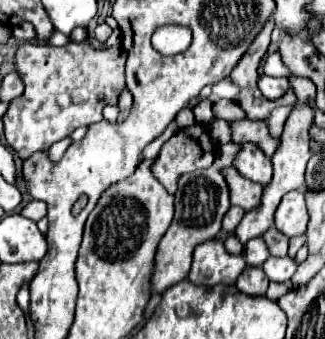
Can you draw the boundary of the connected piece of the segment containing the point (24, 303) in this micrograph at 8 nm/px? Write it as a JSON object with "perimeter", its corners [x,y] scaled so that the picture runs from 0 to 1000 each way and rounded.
{"perimeter":[[[80,835],[68,844],[68,855],[55,861],[55,903],[74,926],[92,932],[92,861],[89,861],[89,835]]]}

